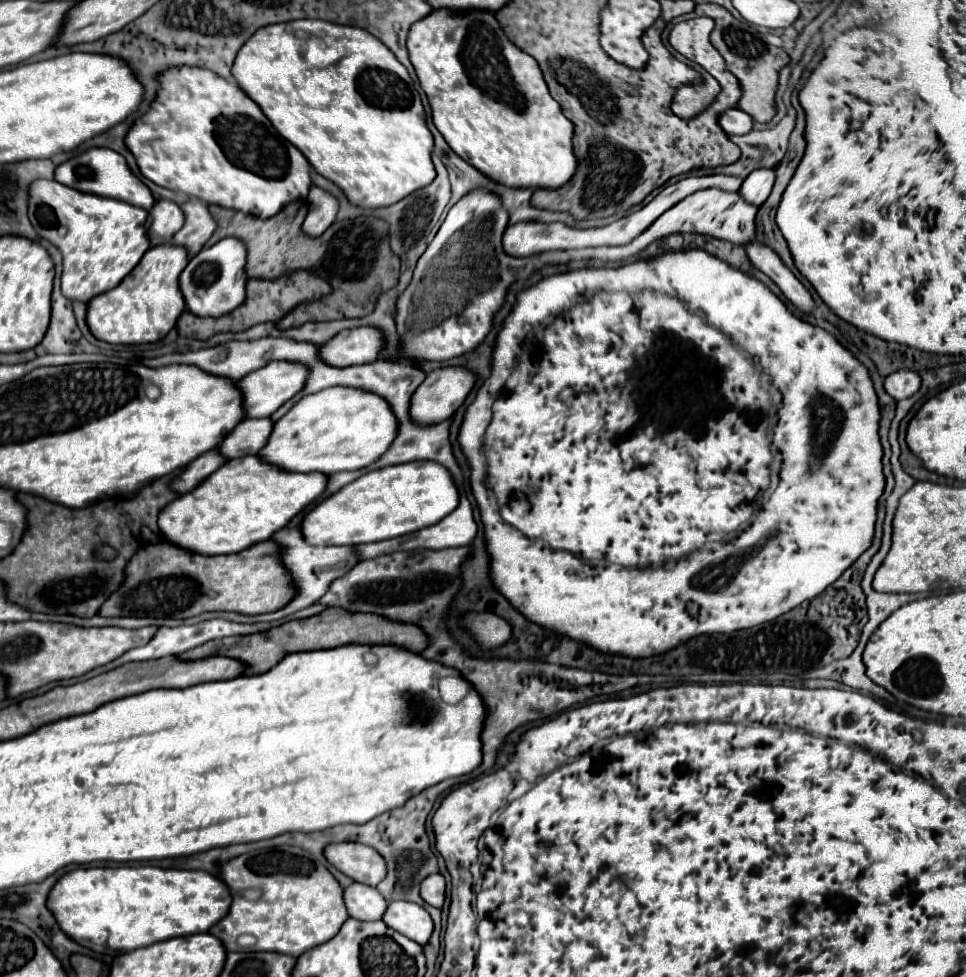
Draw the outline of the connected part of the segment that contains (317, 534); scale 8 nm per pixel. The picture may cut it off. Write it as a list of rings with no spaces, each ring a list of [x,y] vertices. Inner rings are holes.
[[[407,462],[363,474],[339,492],[315,504],[301,520],[303,538],[313,546],[359,546],[381,542],[427,528],[451,514],[459,492],[447,468],[437,462]]]

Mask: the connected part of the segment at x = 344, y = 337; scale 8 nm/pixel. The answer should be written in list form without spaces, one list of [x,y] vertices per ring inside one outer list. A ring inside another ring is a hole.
[[[353,328],[343,330],[339,336],[319,346],[319,358],[329,366],[355,366],[375,362],[383,348],[383,334],[377,328]]]

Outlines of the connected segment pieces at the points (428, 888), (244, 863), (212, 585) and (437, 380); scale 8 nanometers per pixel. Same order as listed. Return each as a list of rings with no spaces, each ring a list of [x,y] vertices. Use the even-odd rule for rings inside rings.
[[[431,874],[427,878],[423,878],[423,886],[421,886],[421,894],[423,900],[435,908],[443,906],[445,900],[445,880],[441,874]]]
[[[279,846],[235,856],[221,864],[217,876],[231,890],[233,902],[229,914],[211,926],[209,934],[215,934],[229,952],[237,950],[237,936],[253,934],[257,938],[253,950],[281,952],[299,958],[309,948],[333,938],[349,918],[339,882],[323,864],[313,862],[309,852],[297,846]],[[251,888],[261,890],[259,900],[251,902],[243,896],[243,890]]]
[[[271,540],[253,544],[251,548],[245,548],[243,552],[229,554],[229,556],[199,556],[169,546],[167,542],[159,542],[159,544],[141,546],[135,552],[135,556],[125,566],[125,578],[119,590],[115,590],[115,594],[111,594],[111,598],[103,602],[97,614],[107,618],[135,616],[135,618],[175,618],[175,620],[185,620],[191,616],[199,616],[203,612],[239,612],[239,614],[255,616],[255,614],[279,610],[293,598],[293,594],[295,592],[293,592],[291,576],[281,564],[277,544]]]
[[[453,366],[433,370],[431,374],[427,374],[423,384],[411,396],[411,420],[421,426],[431,426],[431,424],[439,424],[451,418],[453,412],[465,402],[473,384],[475,384],[475,374],[471,370],[453,368]]]

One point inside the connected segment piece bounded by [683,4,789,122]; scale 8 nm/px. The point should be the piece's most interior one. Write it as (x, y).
(756, 64)

